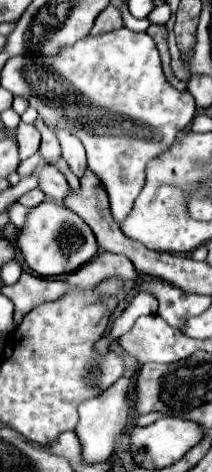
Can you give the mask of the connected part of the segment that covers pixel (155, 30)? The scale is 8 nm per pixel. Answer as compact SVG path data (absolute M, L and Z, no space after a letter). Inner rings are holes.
M153 23L153 25L149 25L147 33L151 35L151 39L155 41L155 45L159 49L159 55L161 55L161 61L163 61L163 71L167 73L169 83L177 83L177 77L171 71L171 57L169 57L169 49L167 49L167 29L165 29L165 25Z

